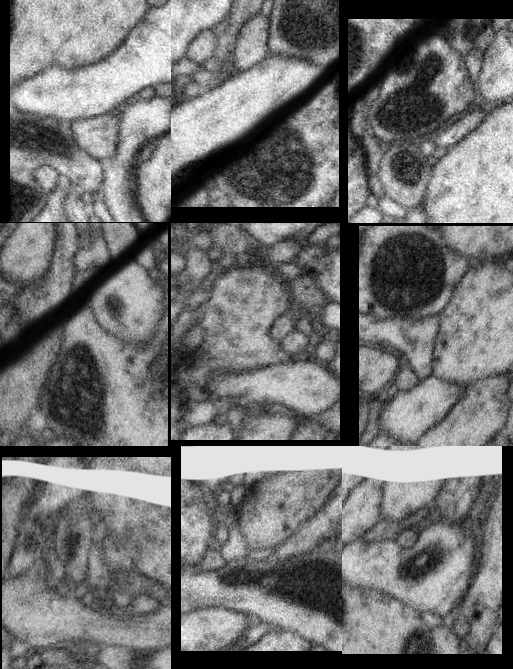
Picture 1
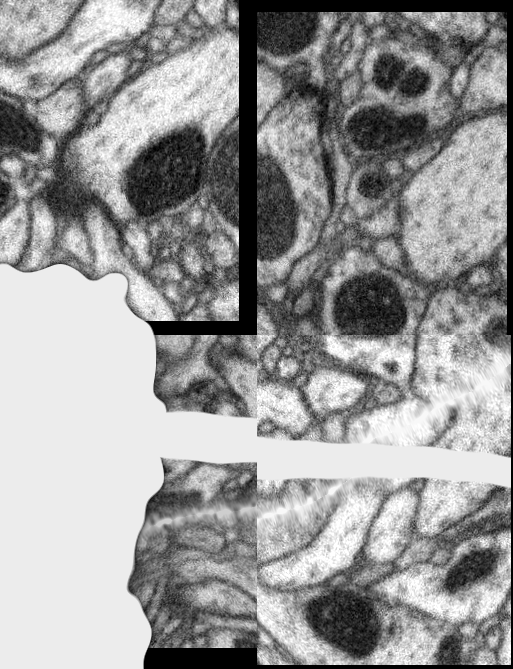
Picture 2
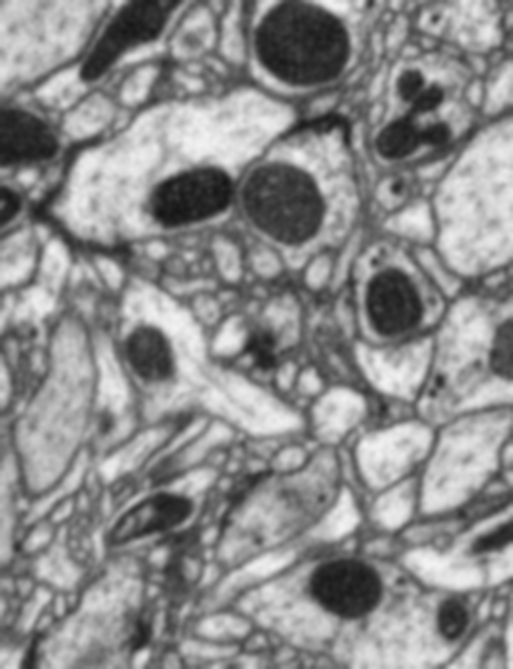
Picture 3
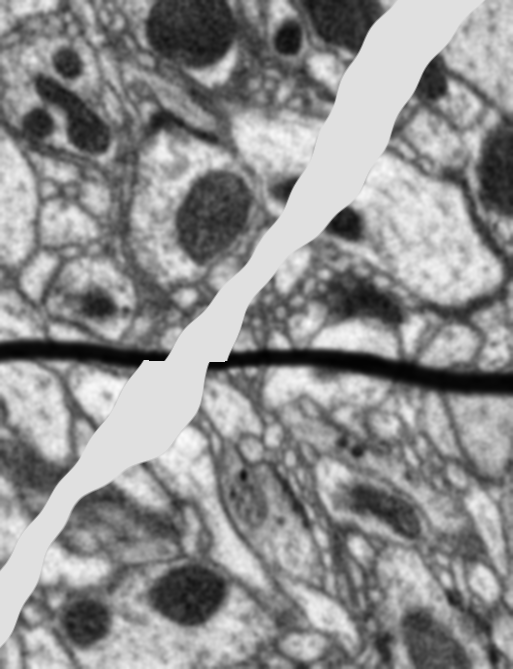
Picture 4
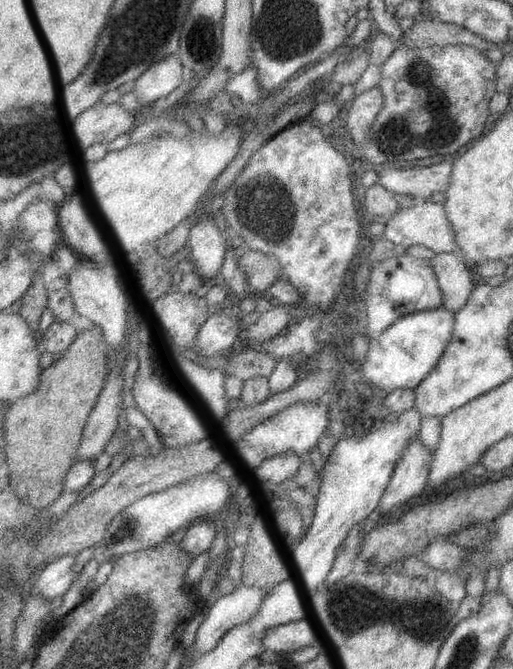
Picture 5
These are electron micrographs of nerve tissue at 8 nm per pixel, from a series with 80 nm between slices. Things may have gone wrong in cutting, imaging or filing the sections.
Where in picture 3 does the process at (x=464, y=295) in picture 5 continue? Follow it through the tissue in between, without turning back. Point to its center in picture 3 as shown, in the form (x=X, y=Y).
(x=452, y=286)

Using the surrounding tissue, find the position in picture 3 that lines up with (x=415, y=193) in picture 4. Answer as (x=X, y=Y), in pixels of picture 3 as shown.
(x=121, y=155)

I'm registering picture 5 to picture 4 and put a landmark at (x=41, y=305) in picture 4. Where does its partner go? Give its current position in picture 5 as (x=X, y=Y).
(x=447, y=303)

